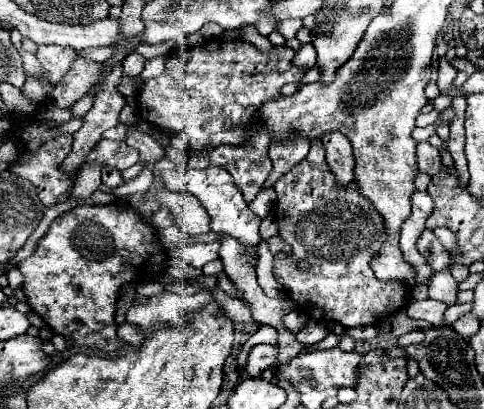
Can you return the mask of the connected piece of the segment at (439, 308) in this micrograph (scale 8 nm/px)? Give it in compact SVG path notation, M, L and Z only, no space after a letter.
M415 300L406 309L406 314L413 319L424 319L433 326L445 326L443 315L448 306L443 302L432 300Z

